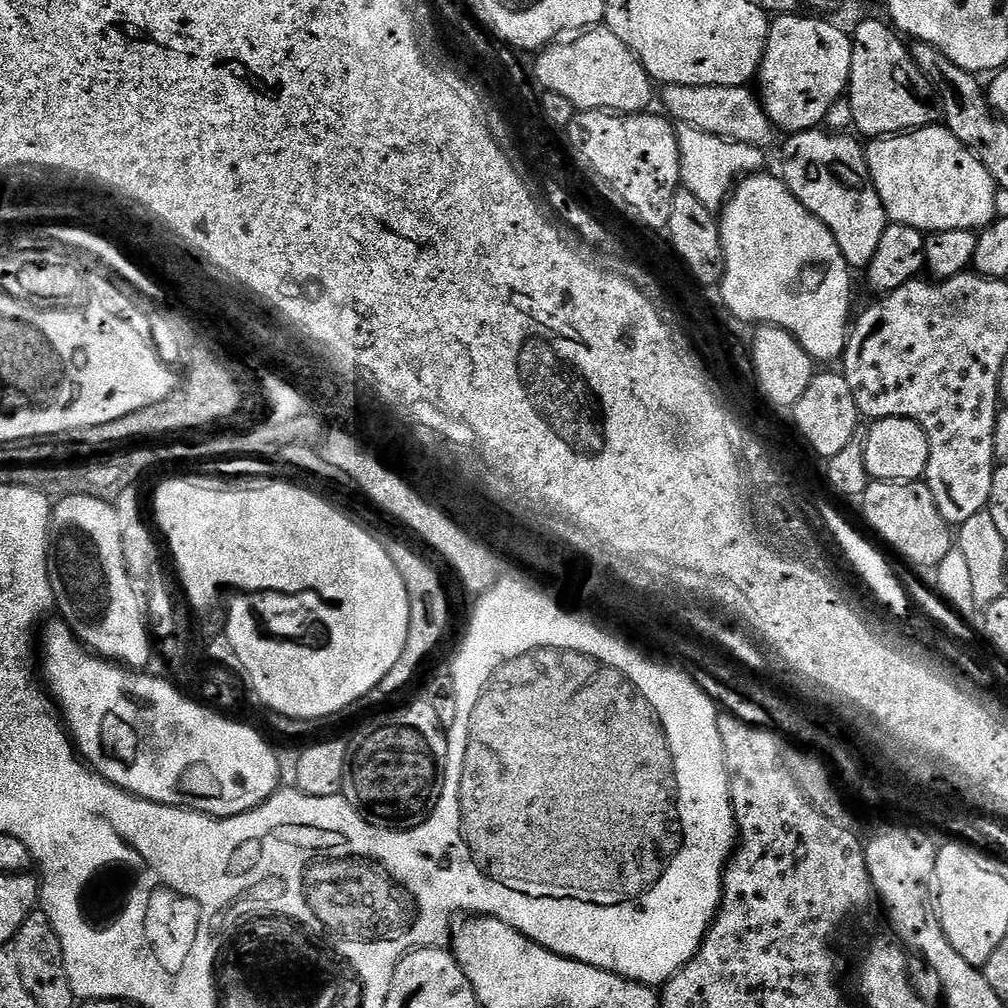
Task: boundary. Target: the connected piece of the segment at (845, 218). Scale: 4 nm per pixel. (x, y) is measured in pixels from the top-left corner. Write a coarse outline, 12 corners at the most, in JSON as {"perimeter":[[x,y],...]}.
{"perimeter":[[820,128],[780,152],[784,185],[867,269],[890,221],[865,145]]}

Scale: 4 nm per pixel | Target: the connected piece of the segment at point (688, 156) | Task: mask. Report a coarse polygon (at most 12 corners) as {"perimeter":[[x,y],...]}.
{"perimeter":[[684,126],[680,178],[702,206],[723,209],[765,153]]}

